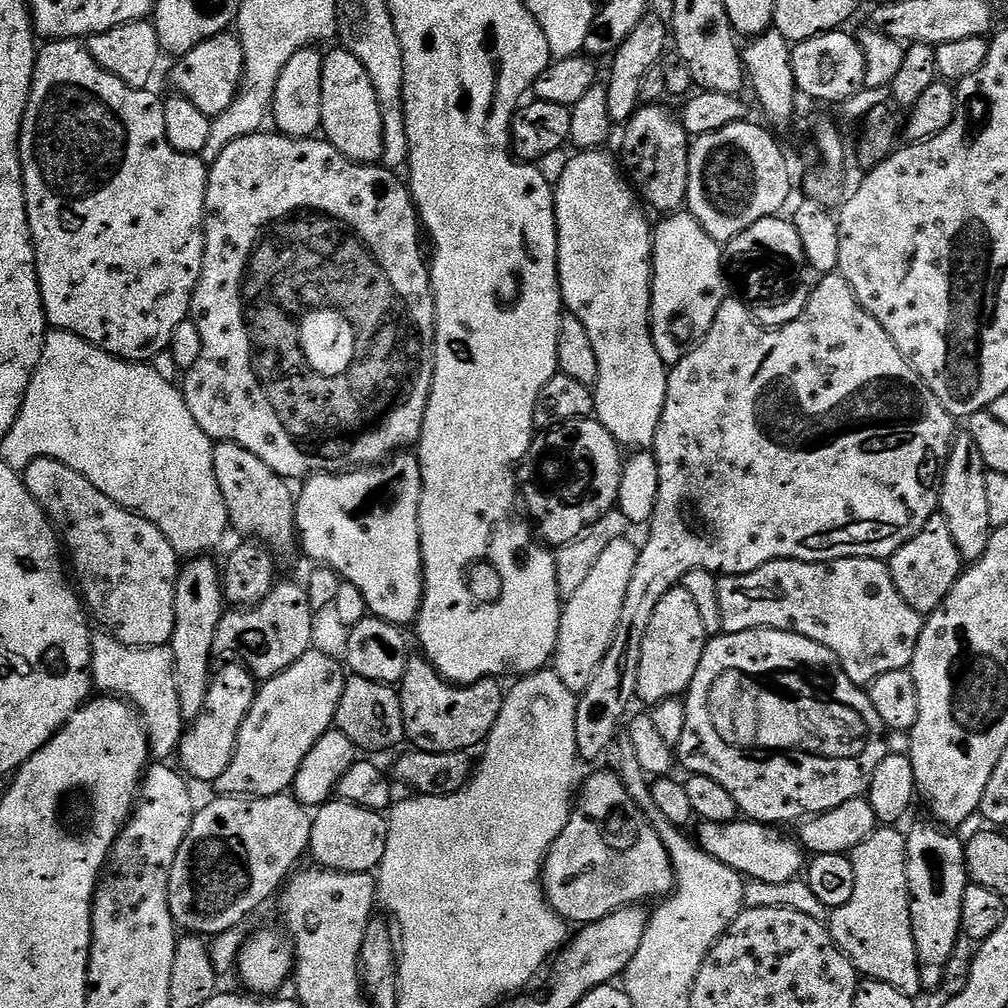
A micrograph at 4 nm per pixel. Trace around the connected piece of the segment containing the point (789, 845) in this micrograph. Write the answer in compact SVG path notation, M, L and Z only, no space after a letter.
M747 818L730 822L703 822L699 827L694 836L700 849L748 880L781 884L797 879L805 871L806 853L803 847L793 837L792 841L790 837L783 836L779 827L758 824Z

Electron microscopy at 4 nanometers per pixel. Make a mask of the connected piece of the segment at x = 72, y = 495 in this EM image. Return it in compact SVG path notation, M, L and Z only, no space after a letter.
M40 456L30 462L22 475L28 493L42 506L66 549L91 619L131 648L165 647L174 634L178 557L162 530L106 498L82 474L57 460Z

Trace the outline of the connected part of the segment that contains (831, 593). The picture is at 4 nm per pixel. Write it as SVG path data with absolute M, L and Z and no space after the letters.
M849 556L846 560L830 560L826 564L775 560L750 574L720 576L716 585L724 632L773 628L802 634L834 653L850 682L861 686L871 686L878 678L882 678L882 674L911 669L914 650L924 629L925 617L915 612L906 598L898 594L898 586L894 586L894 578L887 563L882 560L857 556Z

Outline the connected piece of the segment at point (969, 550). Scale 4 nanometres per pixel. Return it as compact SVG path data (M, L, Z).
M970 434L957 435L953 439L948 461L944 464L938 512L943 516L946 526L950 526L954 546L958 546L958 554L964 562L975 562L982 558L982 554L986 554L986 546L994 531L988 512L987 473L988 467L982 462L978 446L974 446L974 438Z

